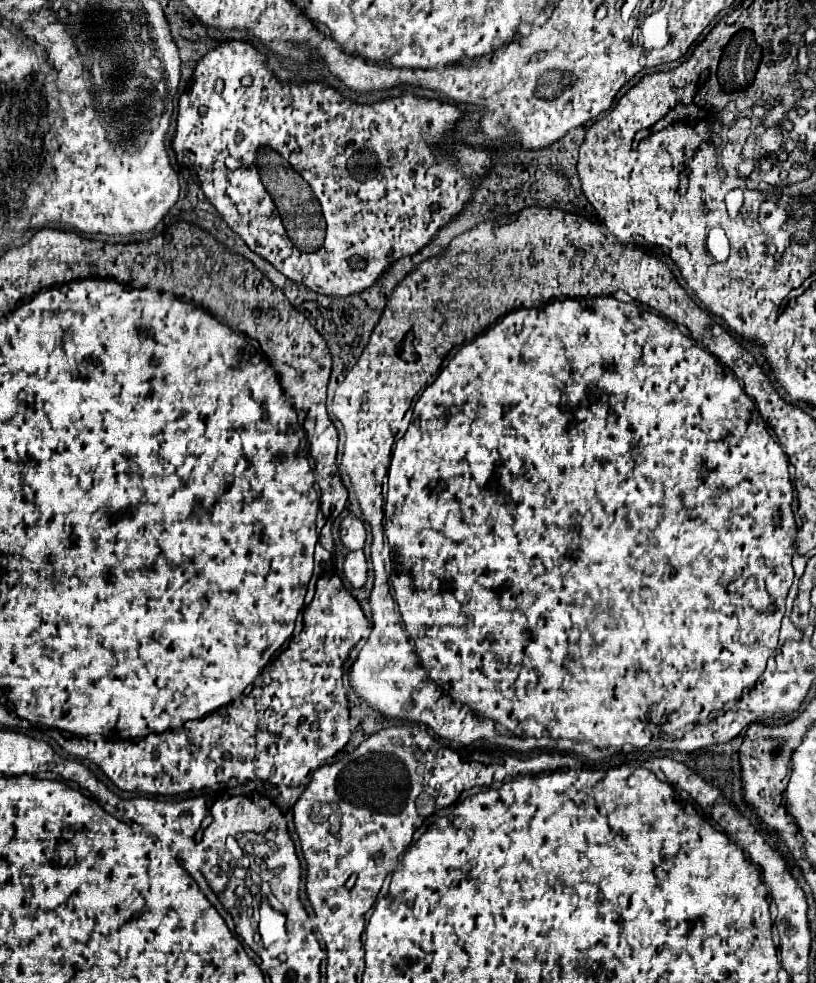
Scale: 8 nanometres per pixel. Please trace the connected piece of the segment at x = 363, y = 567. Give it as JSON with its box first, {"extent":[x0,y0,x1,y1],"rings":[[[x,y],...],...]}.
{"extent":[344,550,368,588],"rings":[[[362,550],[348,552],[348,556],[344,558],[344,576],[352,584],[352,588],[364,586],[366,576],[368,576],[368,564],[366,564],[366,556]]]}

